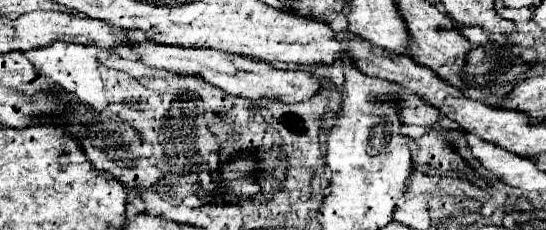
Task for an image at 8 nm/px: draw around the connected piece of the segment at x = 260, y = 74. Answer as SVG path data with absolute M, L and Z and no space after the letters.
M154 41L136 43L134 47L130 45L130 49L134 49L134 53L138 53L138 57L150 67L168 69L168 71L174 71L178 75L198 75L204 81L224 89L226 93L236 95L236 97L246 97L246 99L266 97L266 99L282 101L282 103L300 103L300 101L308 101L322 87L320 79L312 73L280 71L280 69L274 69L272 65L266 65L262 61L252 61L248 57L230 55L230 53L216 51L216 49L184 49L184 47L160 45Z

